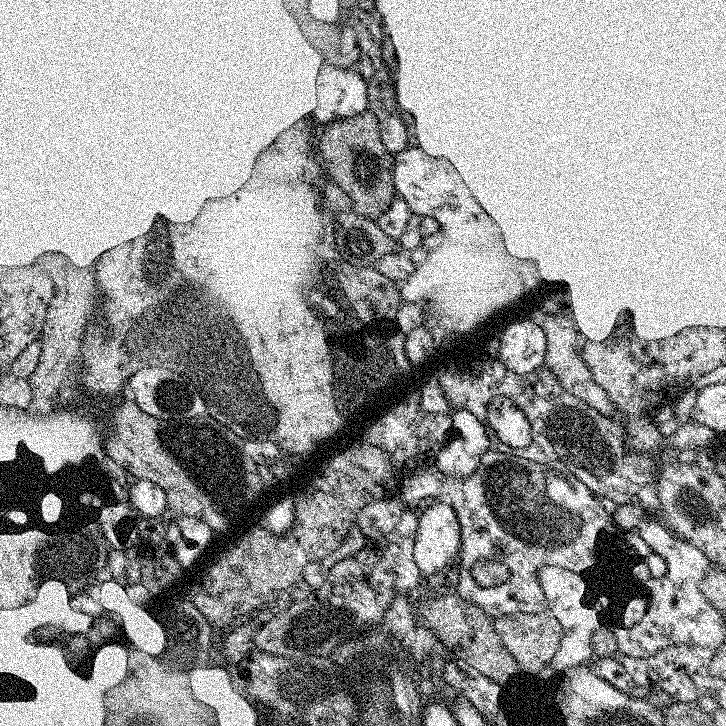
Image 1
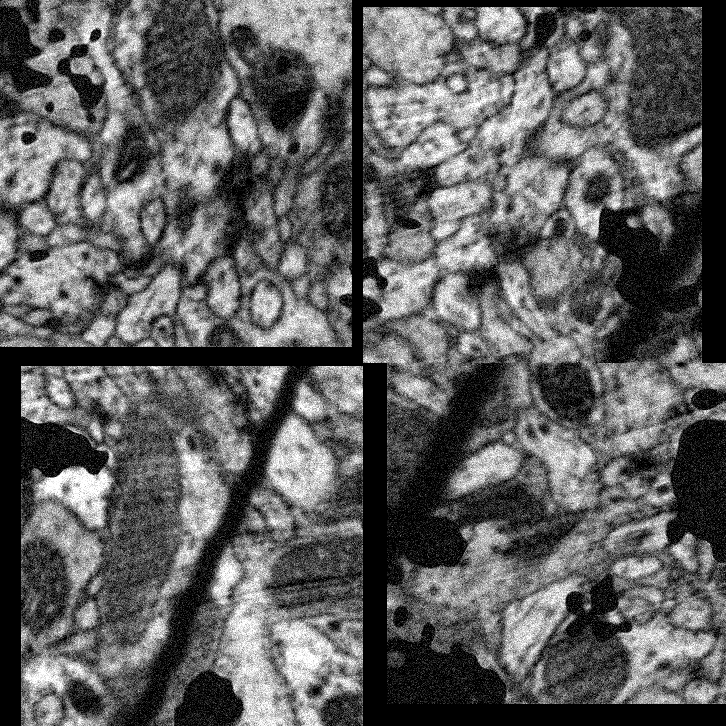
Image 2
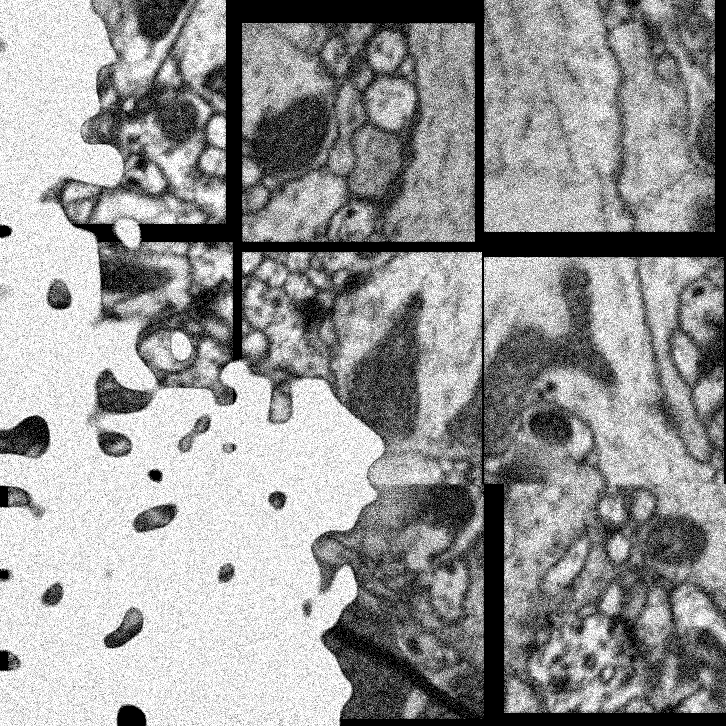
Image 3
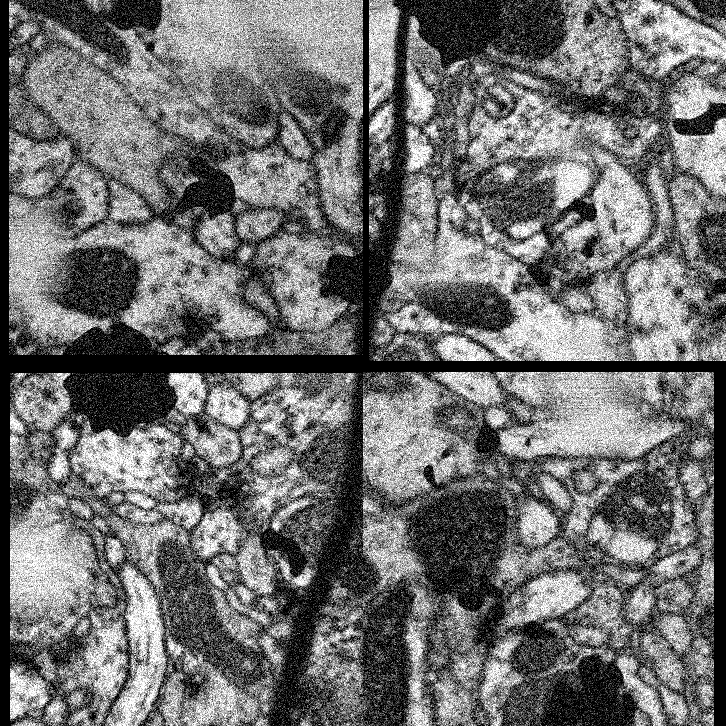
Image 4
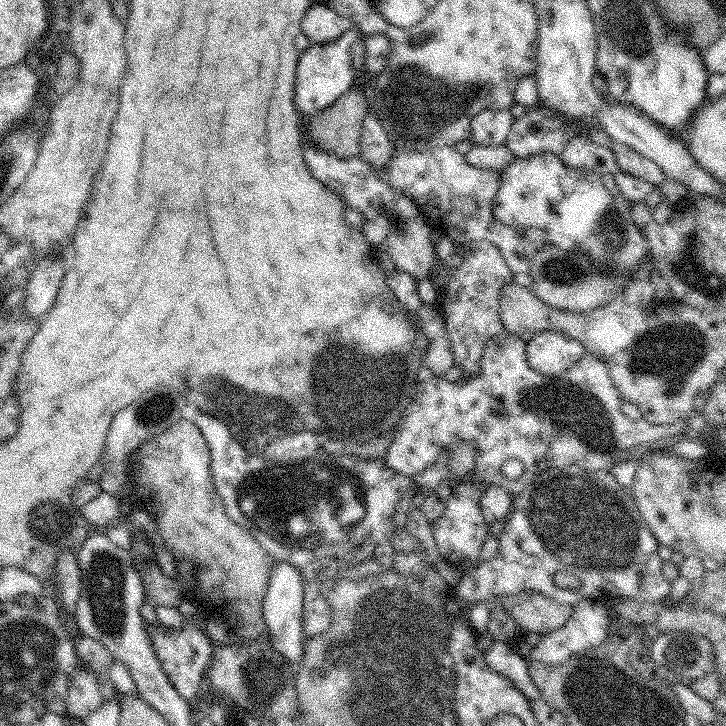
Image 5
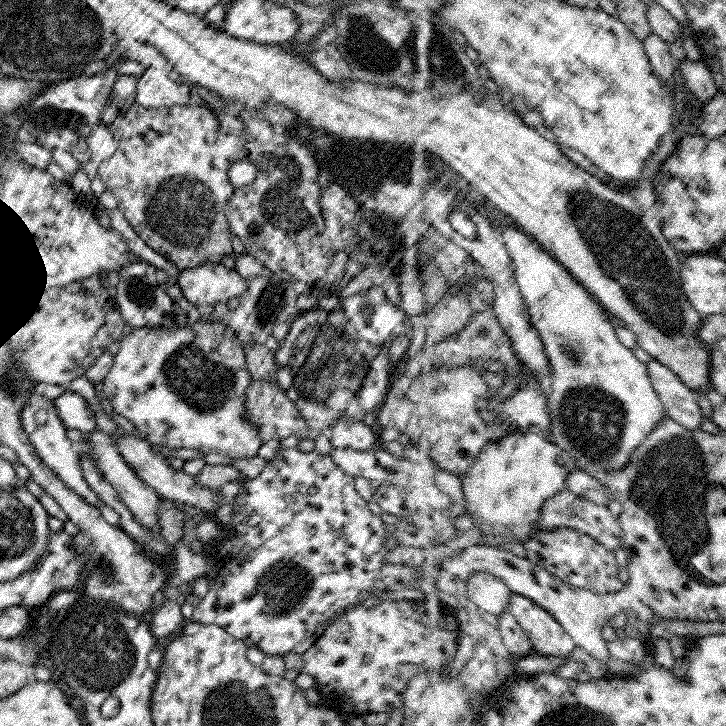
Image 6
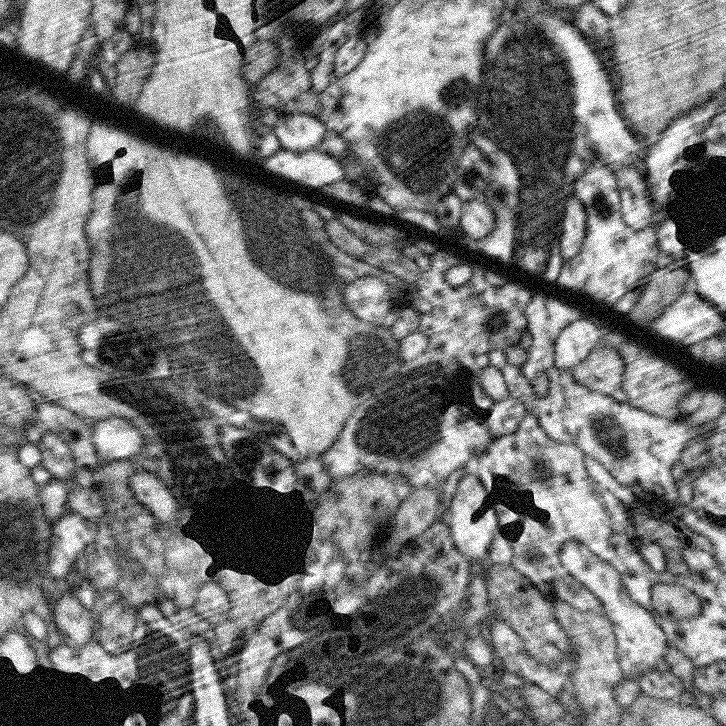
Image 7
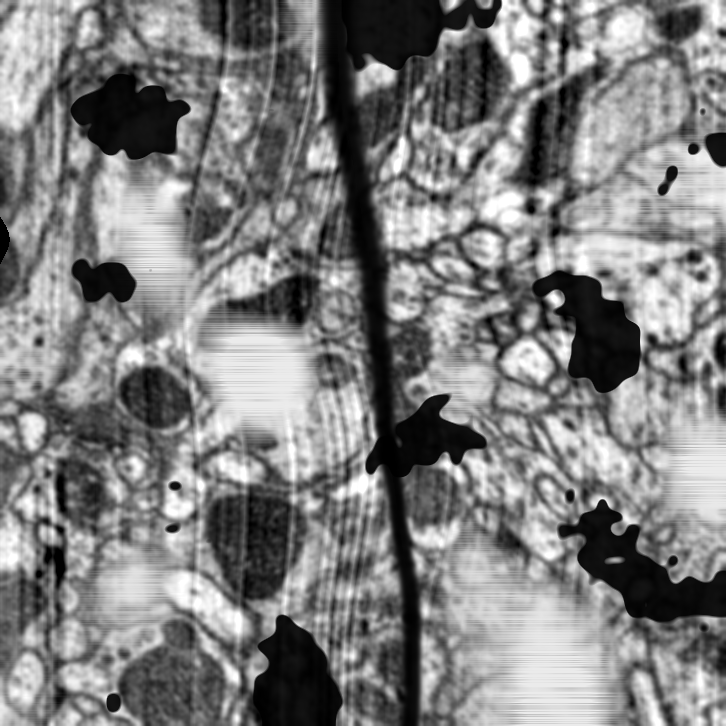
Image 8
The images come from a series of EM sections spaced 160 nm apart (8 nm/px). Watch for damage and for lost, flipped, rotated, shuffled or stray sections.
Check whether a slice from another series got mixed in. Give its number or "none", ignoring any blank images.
6

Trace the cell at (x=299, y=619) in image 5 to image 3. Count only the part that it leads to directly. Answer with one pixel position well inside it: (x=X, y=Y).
(x=448, y=595)

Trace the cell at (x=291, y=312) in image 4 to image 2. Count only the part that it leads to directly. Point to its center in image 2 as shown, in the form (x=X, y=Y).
(x=225, y=290)

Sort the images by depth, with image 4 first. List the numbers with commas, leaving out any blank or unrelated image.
4, 8, 2, 7, 1, 3, 5

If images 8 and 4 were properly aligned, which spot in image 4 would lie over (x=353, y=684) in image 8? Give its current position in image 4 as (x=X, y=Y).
(x=362, y=697)

